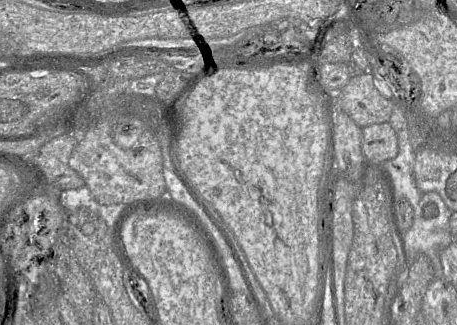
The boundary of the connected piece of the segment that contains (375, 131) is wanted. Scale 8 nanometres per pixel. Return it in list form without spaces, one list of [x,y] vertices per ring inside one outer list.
[[[384,122],[363,127],[362,152],[370,169],[376,169],[383,165],[384,161],[395,158],[398,153],[398,140],[392,126],[388,122]]]

